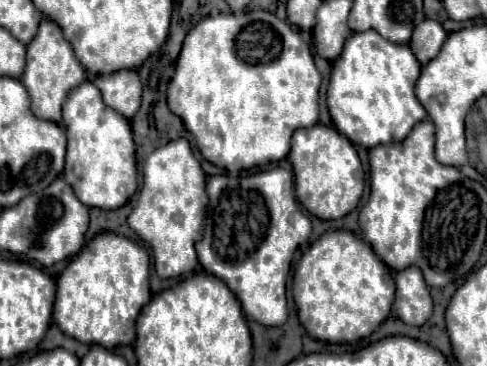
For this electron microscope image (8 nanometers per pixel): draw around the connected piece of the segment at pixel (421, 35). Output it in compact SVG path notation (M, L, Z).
M425 19L413 31L413 37L411 37L409 45L411 45L415 57L419 59L419 63L427 65L433 57L437 57L441 45L445 43L445 37L447 37L447 33L441 27L441 23Z

